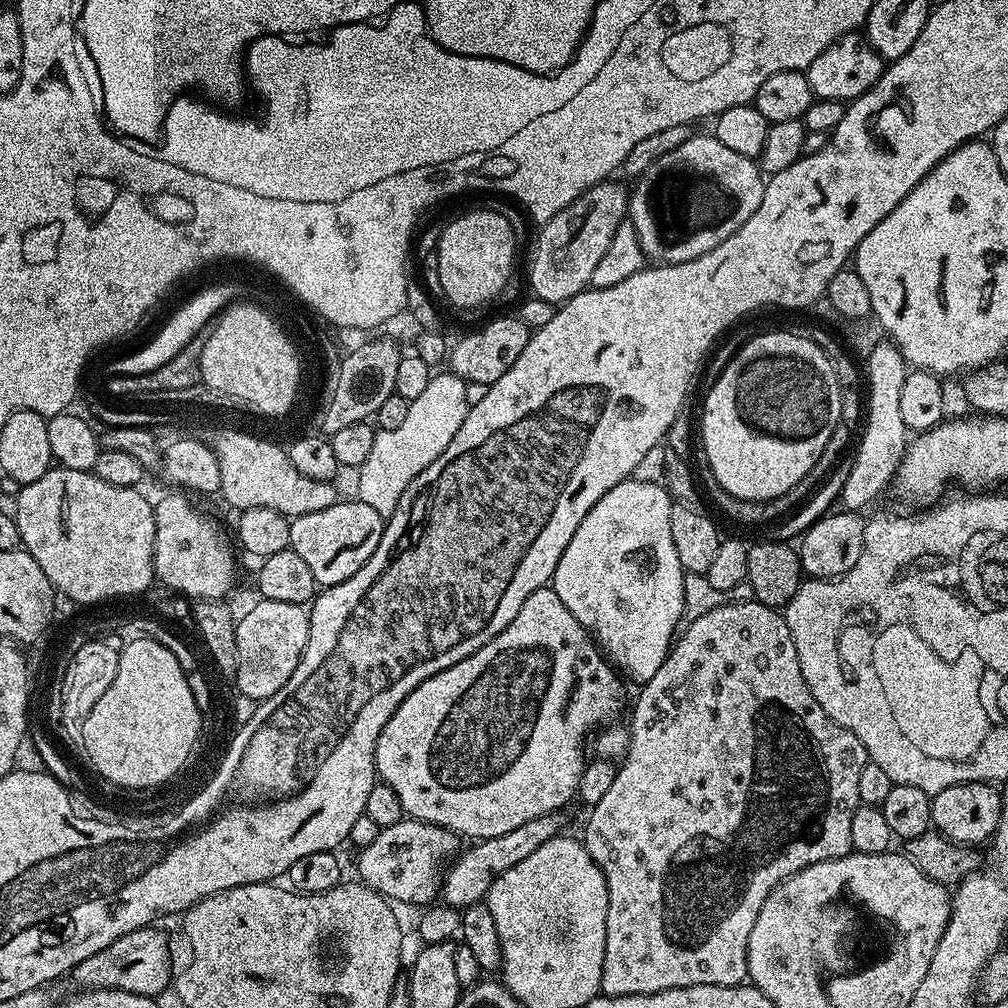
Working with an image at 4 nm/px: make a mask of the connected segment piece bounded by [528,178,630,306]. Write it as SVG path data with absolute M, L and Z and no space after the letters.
M609 178L603 184L595 184L547 220L537 236L535 233L536 249L532 252L532 269L528 272L531 295L559 306L591 285L594 270L602 254L606 254L610 238L614 238L614 230L625 223L628 214L629 193L614 181Z

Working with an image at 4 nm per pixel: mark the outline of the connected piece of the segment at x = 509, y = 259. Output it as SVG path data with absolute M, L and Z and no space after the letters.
M488 208L468 212L450 221L434 247L438 254L443 299L456 308L476 308L479 304L490 303L507 286L518 251L510 222L506 222L503 211L491 212Z

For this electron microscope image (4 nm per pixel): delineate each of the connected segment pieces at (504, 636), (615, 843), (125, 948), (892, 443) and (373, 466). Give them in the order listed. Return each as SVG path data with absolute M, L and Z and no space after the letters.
M550 586L536 588L534 594L530 594L530 598L520 604L520 609L512 614L512 619L495 636L478 650L465 654L454 666L441 668L438 674L426 676L415 690L409 692L406 699L400 701L390 722L384 724L382 734L376 738L376 775L398 794L398 802L402 802L405 817L442 826L464 838L473 836L471 839L476 842L498 838L498 834L507 834L509 830L530 822L530 818L542 818L551 812L561 811L565 807L563 804L571 796L573 799L577 795L586 763L584 739L588 732L595 733L601 726L607 725L611 721L608 719L624 704L624 688L619 679L621 677L617 669L605 659L596 641L581 626L578 618L566 610L556 591Z
M754 598L740 600L737 604L723 602L716 609L710 610L708 614L702 615L696 621L687 622L686 627L679 633L678 639L668 649L668 657L658 666L658 674L654 678L643 681L640 697L636 700L636 705L632 708L632 728L628 732L628 746L622 757L614 783L610 790L606 790L603 798L598 798L598 802L591 805L588 821L584 824L584 836L582 843L584 849L594 858L594 862L602 870L606 878L606 894L608 895L608 909L606 910L606 954L602 962L602 982L600 990L606 996L641 996L651 992L661 992L671 988L685 988L686 986L734 986L742 984L748 980L748 943L750 942L750 930L754 930L754 922L758 922L758 914L764 905L764 899L770 895L781 882L788 877L798 874L804 868L814 866L818 862L833 860L839 856L847 856L852 852L850 842L850 821L853 820L857 808L860 807L860 795L858 794L858 781L862 775L862 766L866 766L870 761L866 746L850 734L822 706L818 706L818 698L810 694L810 686L806 686L806 678L802 678L802 666L798 666L798 650L794 650L794 638L790 638L790 626L784 621L783 615L777 609L760 604Z
M159 927L139 928L130 934L122 934L106 950L98 950L98 954L90 954L78 966L72 969L70 980L80 984L81 989L113 988L139 996L159 997L159 992L169 991L174 980L172 972L172 952L168 949L168 936L159 932Z
M891 342L876 344L868 352L868 376L866 372L866 419L864 433L860 436L860 449L852 456L853 466L839 494L847 511L859 513L860 508L879 498L884 487L893 483L900 458L906 447L906 429L902 422L902 382L906 382L910 368L899 348Z
M440 370L433 375L430 382L426 382L426 390L418 394L418 398L408 401L408 411L403 423L395 430L379 430L378 436L381 441L370 450L366 462L355 473L355 495L366 506L371 506L379 516L390 517L398 506L406 486L450 446L454 434L458 434L458 426L466 418L470 407L468 400L469 385L463 378L451 370Z

